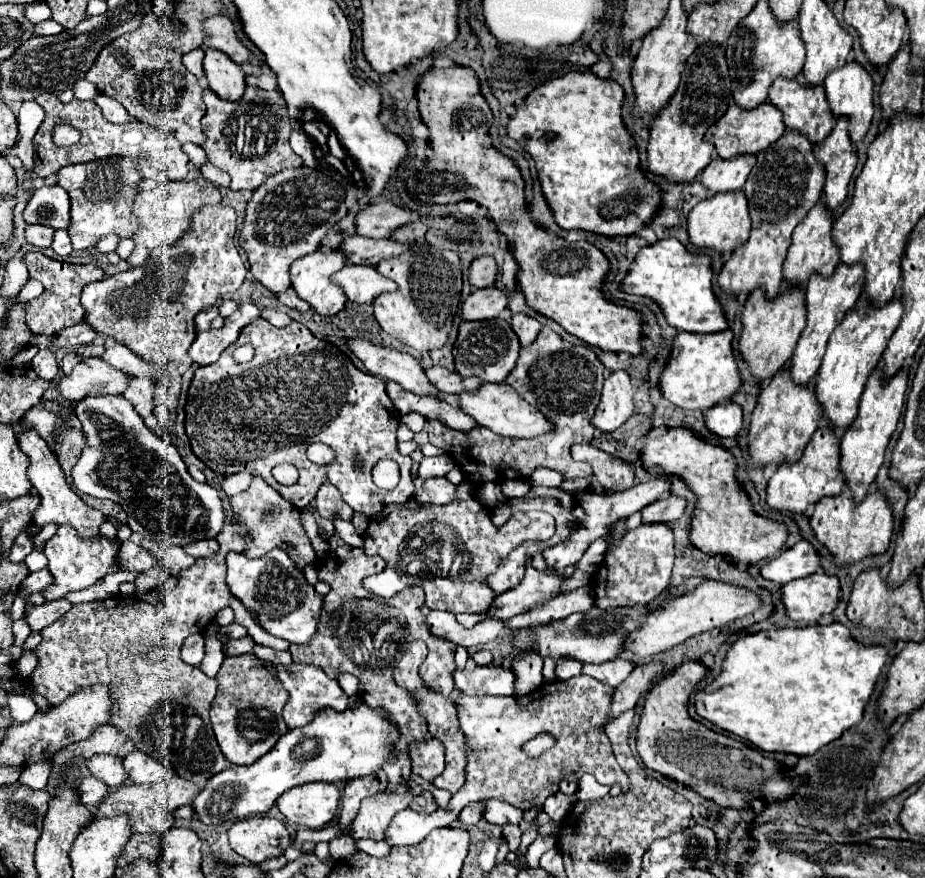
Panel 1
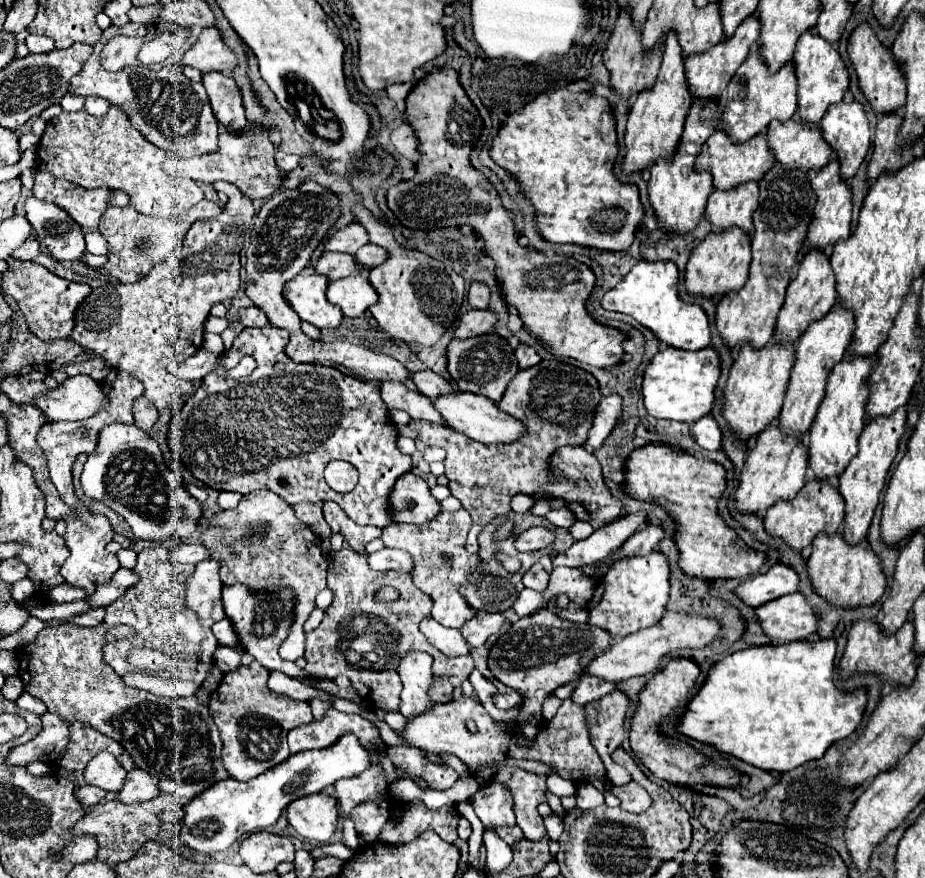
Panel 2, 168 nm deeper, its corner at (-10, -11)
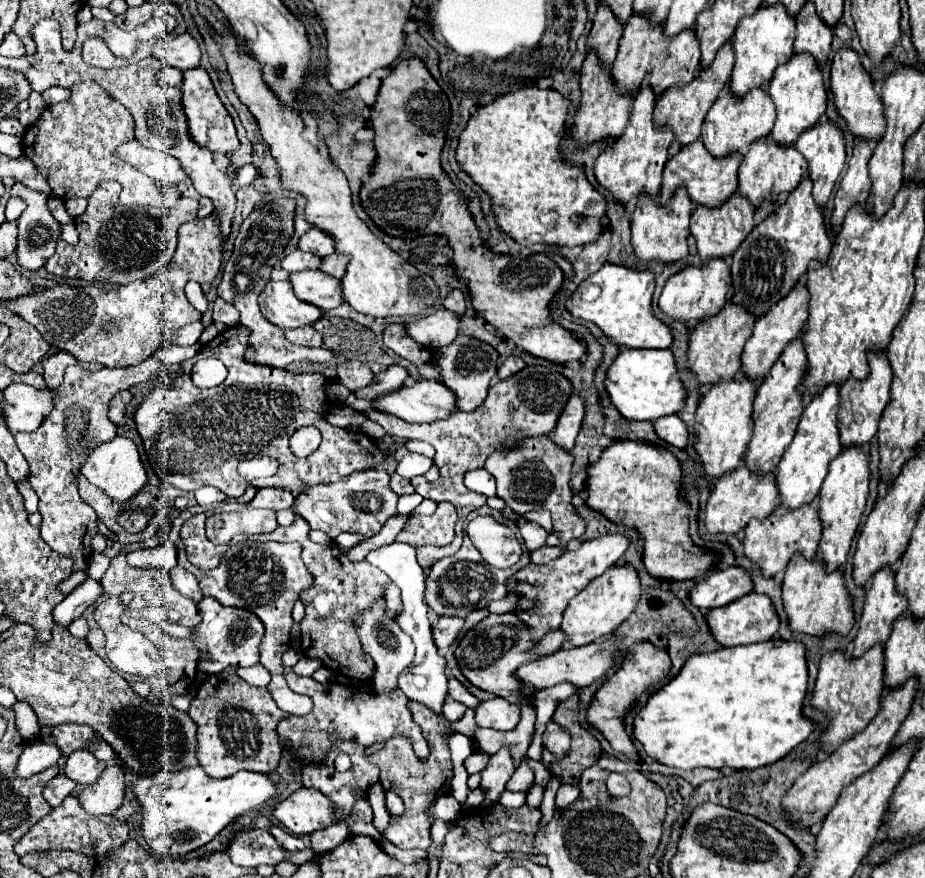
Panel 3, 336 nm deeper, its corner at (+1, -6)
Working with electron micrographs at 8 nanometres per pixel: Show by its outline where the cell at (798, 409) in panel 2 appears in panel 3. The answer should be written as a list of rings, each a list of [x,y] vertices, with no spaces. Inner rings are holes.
[[[797,338],[777,364],[773,364],[771,372],[765,376],[763,384],[757,388],[755,402],[753,402],[753,436],[745,450],[745,460],[753,464],[755,474],[769,474],[775,472],[787,444],[795,436],[795,426],[803,414],[803,396],[799,394],[799,384],[805,374],[805,348],[801,344],[801,338]]]

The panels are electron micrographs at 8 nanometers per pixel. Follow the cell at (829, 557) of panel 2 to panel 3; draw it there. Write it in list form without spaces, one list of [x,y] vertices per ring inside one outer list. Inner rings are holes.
[[[793,556],[793,560],[787,564],[781,592],[791,632],[801,632],[809,636],[823,636],[823,634],[847,636],[849,630],[853,628],[855,616],[849,594],[845,592],[843,574],[841,572],[827,574],[823,562],[805,560],[803,556]]]

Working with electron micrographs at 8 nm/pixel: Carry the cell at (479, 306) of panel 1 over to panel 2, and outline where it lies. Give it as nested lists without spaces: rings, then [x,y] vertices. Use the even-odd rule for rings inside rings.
[[[472,309],[464,313],[464,317],[460,319],[460,325],[454,331],[454,337],[468,339],[468,337],[490,333],[496,327],[496,323],[498,323],[498,313],[490,309]]]

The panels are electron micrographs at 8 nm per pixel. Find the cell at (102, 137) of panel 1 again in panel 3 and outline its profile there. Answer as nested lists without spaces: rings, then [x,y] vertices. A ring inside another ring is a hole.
[[[77,82],[71,88],[71,98],[67,98],[65,102],[59,104],[51,104],[47,106],[39,120],[35,124],[31,124],[25,134],[23,134],[23,154],[37,166],[39,174],[49,182],[53,194],[61,200],[69,200],[69,198],[89,198],[93,188],[101,182],[101,180],[117,180],[123,190],[121,190],[121,202],[125,206],[173,206],[179,200],[179,190],[171,188],[169,194],[157,194],[155,188],[155,196],[153,194],[137,194],[135,186],[133,186],[133,178],[127,178],[127,164],[115,158],[115,148],[121,142],[129,142],[133,140],[133,116],[129,114],[129,110],[119,104],[113,96],[109,96],[99,84],[95,82]]]

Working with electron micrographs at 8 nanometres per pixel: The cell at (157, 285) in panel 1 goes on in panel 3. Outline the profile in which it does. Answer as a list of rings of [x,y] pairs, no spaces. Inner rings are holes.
[[[209,216],[187,222],[179,228],[175,258],[149,280],[131,282],[109,292],[95,286],[71,288],[57,284],[15,300],[3,300],[3,306],[35,326],[49,346],[73,354],[79,362],[97,362],[109,368],[135,366],[163,344],[167,332],[201,320],[201,312],[191,306],[183,288],[189,280],[211,284],[219,274],[221,258],[223,244],[219,240],[217,224],[213,224],[213,216]]]

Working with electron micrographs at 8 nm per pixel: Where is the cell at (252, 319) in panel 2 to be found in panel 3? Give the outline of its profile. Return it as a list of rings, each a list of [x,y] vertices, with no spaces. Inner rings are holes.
[[[217,297],[213,302],[212,312],[214,322],[224,323],[228,327],[239,324],[239,312],[221,297]]]

